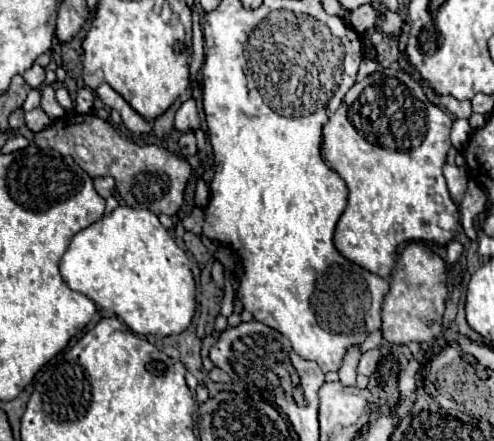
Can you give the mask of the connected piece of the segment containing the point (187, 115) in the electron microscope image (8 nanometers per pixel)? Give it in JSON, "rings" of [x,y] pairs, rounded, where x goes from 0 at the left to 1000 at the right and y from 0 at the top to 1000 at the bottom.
{"rings":[[[381,224],[377,234],[368,234],[368,243],[356,252],[352,288],[360,297],[397,297],[405,288],[401,243],[397,243],[397,229],[393,224]]]}

